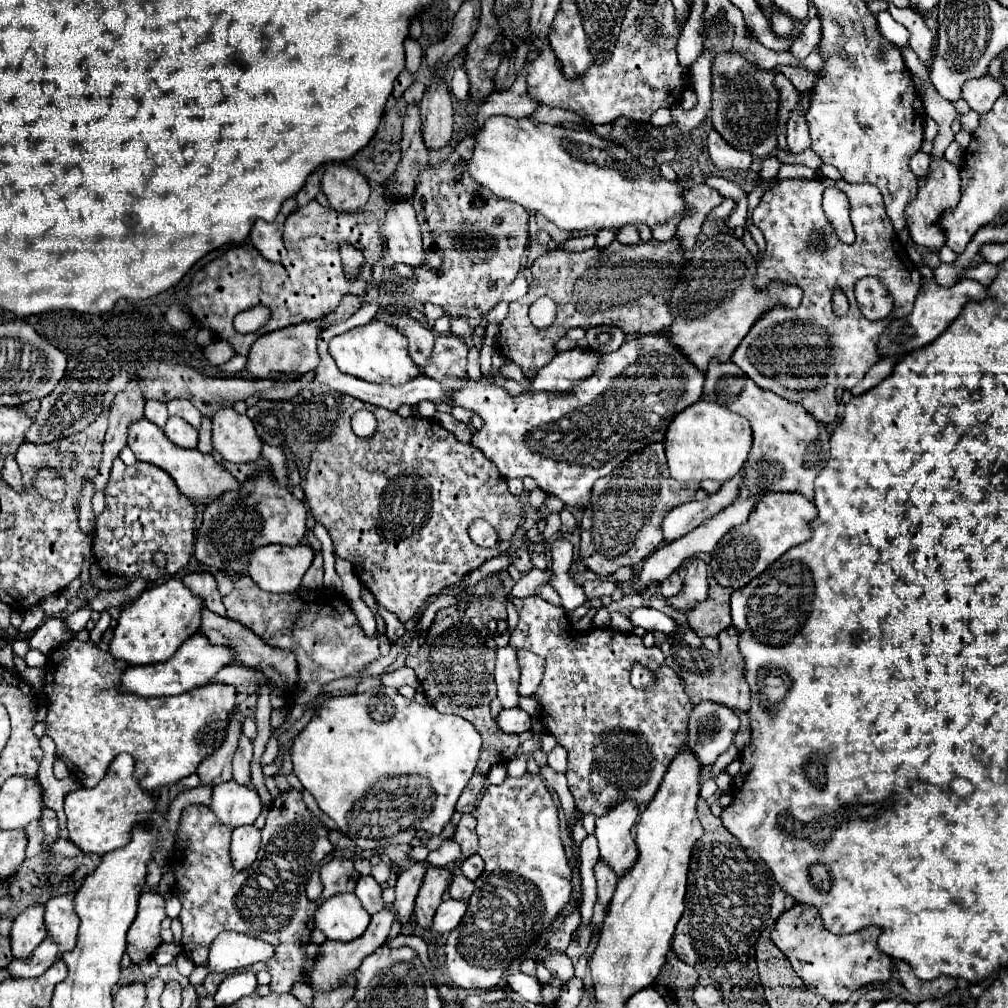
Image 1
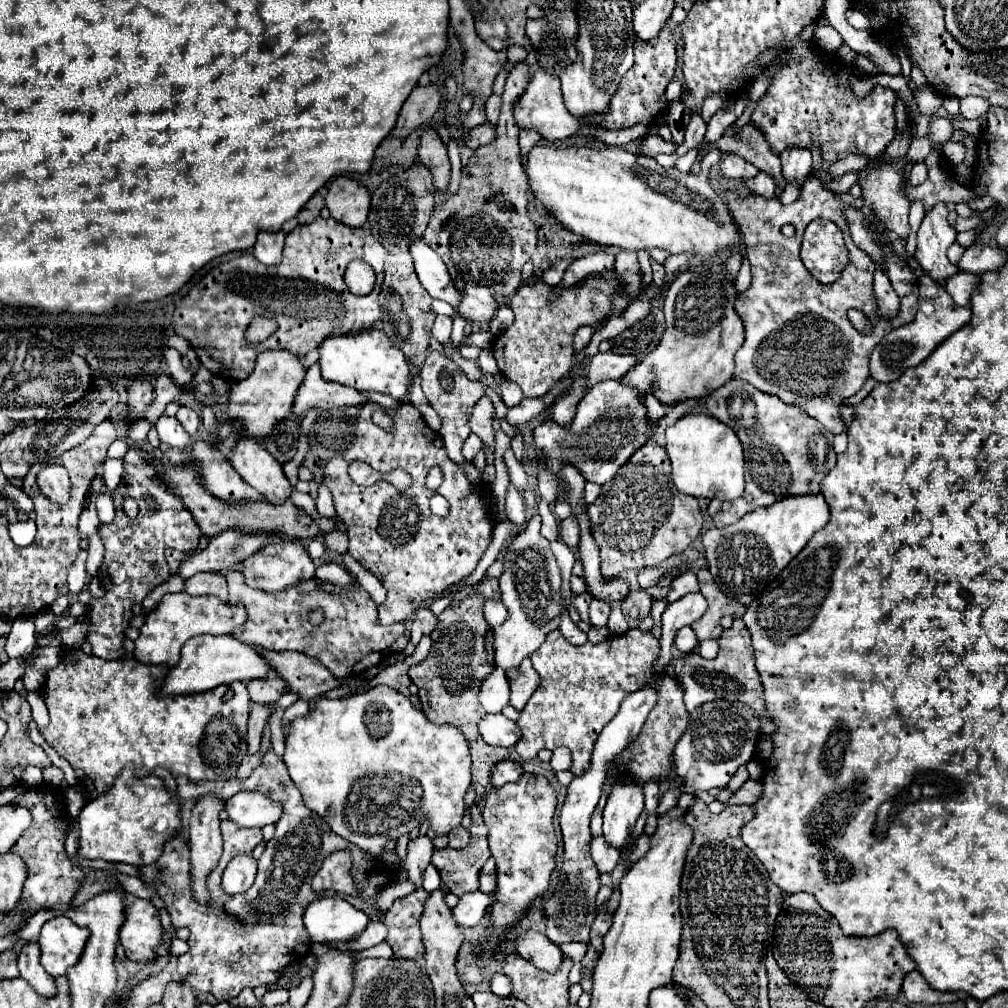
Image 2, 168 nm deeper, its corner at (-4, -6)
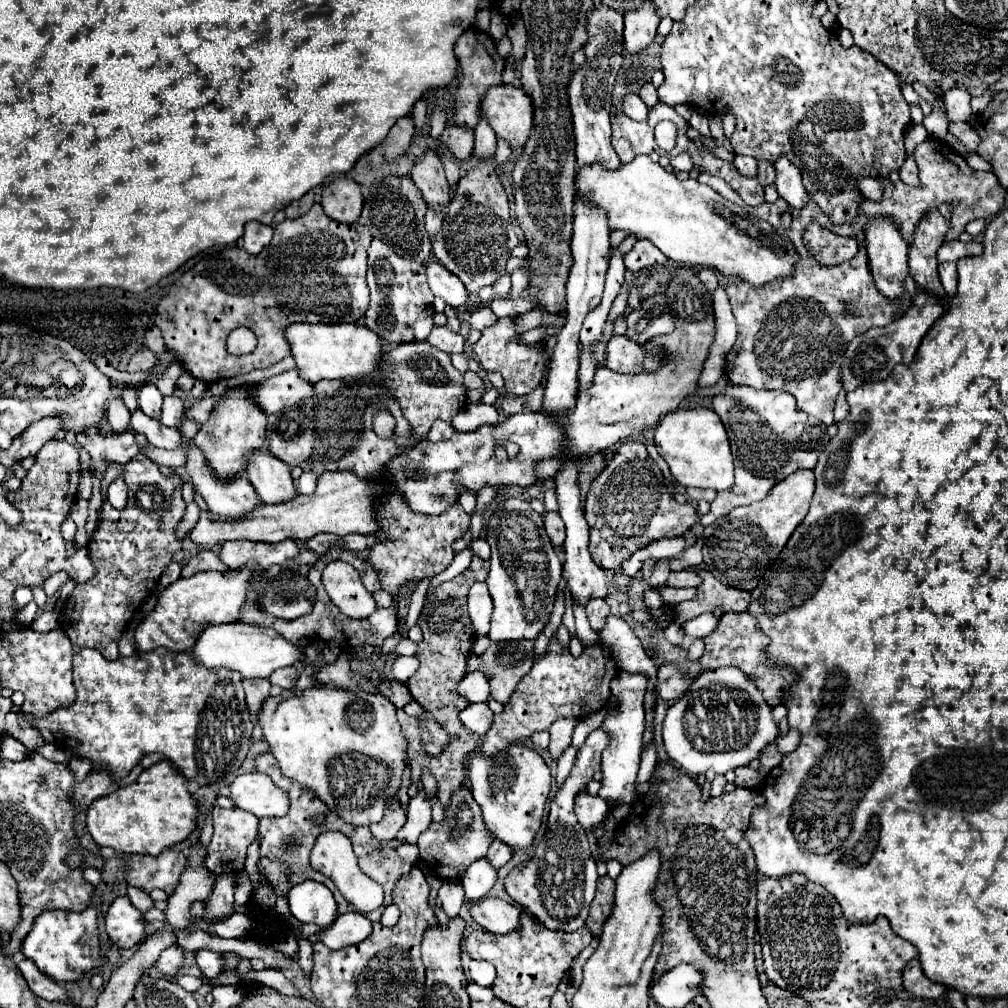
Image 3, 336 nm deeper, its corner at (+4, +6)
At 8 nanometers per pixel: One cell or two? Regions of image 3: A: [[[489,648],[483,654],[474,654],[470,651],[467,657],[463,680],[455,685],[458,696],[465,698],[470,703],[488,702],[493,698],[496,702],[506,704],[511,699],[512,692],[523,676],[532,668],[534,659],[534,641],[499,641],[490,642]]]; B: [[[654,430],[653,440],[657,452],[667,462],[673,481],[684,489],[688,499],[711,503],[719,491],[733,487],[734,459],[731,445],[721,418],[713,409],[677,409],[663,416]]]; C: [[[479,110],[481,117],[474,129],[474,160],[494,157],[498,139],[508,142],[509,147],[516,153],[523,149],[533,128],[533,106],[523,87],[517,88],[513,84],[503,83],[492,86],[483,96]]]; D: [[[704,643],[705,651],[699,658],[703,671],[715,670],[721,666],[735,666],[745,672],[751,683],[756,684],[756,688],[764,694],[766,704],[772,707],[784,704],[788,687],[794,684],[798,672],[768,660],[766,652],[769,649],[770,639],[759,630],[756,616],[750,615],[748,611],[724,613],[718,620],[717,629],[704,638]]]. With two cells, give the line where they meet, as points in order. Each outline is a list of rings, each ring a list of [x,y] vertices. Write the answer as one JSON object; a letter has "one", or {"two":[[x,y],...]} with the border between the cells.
{"A":{"two":[[464,675],[473,670],[481,670],[487,677],[490,697]]},"B":{"two":[[684,489],[687,486],[694,486],[713,489],[717,493]]},"C":{"two":[[481,116],[494,131],[497,139]]},"D":"one"}

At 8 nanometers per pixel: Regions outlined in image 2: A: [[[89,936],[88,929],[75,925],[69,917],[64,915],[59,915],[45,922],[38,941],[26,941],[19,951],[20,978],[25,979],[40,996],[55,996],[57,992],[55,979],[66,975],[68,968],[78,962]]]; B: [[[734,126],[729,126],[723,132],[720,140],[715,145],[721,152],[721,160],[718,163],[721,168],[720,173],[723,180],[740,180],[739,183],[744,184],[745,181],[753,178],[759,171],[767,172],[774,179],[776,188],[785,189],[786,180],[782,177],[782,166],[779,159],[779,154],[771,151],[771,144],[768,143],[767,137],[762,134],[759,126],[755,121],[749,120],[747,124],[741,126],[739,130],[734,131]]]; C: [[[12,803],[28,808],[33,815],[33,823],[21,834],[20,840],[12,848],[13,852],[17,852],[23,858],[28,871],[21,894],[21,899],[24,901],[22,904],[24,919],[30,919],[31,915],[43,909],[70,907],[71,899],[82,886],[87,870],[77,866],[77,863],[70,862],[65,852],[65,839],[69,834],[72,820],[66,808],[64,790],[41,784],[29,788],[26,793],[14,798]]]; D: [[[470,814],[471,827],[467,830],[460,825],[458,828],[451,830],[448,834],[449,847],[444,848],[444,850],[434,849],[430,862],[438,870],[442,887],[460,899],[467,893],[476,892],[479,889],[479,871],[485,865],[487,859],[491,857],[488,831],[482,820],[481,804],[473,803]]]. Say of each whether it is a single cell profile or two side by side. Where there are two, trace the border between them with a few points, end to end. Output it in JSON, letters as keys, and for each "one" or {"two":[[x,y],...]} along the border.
{"A":{"two":[[38,941],[39,963],[55,978]]},"B":{"two":[[721,152],[734,153],[746,159],[760,170]]},"C":"one","D":{"two":[[468,830],[469,838],[465,845],[460,848],[449,847]]}}

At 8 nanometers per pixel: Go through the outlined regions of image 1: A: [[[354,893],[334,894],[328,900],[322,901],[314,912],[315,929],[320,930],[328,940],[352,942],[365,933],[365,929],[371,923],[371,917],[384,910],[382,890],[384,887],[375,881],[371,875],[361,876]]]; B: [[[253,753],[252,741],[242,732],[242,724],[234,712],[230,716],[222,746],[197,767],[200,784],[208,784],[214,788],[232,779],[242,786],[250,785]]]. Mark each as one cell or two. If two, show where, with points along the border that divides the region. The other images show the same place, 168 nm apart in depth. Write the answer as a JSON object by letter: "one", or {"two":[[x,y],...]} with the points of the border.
{"A":{"two":[[354,892],[363,908],[371,916]]},"B":{"two":[[241,730],[231,758],[232,779]]}}

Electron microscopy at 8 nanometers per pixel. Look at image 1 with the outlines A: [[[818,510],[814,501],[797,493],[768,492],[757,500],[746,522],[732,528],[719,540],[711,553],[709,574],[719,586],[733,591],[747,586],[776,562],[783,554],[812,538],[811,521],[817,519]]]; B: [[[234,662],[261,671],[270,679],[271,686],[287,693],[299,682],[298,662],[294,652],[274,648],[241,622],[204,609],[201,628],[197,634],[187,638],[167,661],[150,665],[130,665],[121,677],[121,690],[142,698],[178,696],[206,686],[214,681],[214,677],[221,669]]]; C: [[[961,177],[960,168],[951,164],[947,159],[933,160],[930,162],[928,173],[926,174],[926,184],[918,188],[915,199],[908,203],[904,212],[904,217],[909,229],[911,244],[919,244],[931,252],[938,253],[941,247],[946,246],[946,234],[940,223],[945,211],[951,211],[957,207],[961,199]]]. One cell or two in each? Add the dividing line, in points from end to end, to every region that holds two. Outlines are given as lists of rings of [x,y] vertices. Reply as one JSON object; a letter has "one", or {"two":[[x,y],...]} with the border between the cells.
{"A":"one","B":{"two":[[197,631],[202,633],[212,643],[226,645],[232,651],[235,661]]},"C":"one"}

